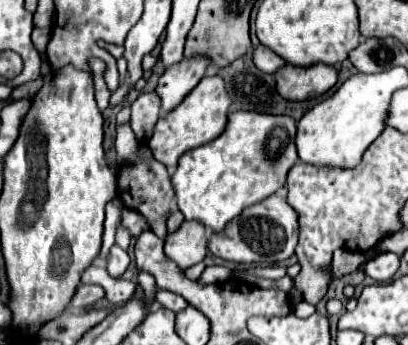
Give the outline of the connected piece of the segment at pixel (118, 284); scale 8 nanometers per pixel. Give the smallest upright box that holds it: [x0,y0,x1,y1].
[83,265,135,305]

